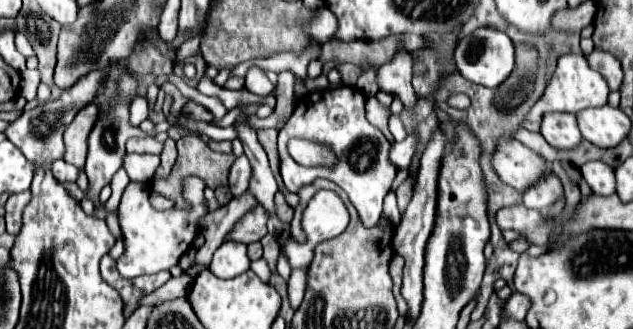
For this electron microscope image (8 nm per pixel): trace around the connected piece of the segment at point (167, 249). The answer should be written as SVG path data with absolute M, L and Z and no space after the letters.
M132 184L124 190L120 200L120 228L126 244L126 252L116 262L122 278L136 278L142 274L156 274L160 270L170 270L178 264L180 256L188 250L196 236L196 222L206 214L202 206L192 206L190 210L154 210L148 200L146 184Z

